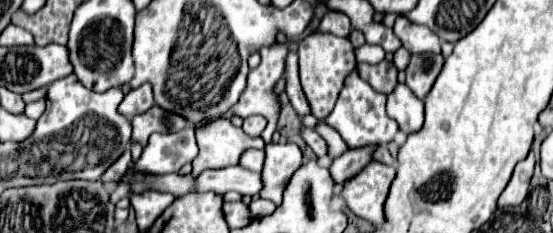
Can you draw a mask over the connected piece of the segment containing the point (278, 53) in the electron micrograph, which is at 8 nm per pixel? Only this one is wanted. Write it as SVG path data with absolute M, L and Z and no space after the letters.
M274 43L272 47L264 47L260 49L260 55L262 55L262 63L250 71L248 75L248 85L240 97L240 101L224 115L224 117L232 117L232 115L240 115L240 117L250 117L250 115L262 115L266 117L267 125L266 129L261 134L265 143L272 141L272 133L276 131L276 125L278 125L278 115L280 115L280 95L274 91L276 83L282 79L284 71L286 71L286 51L288 47L282 45L282 43Z

